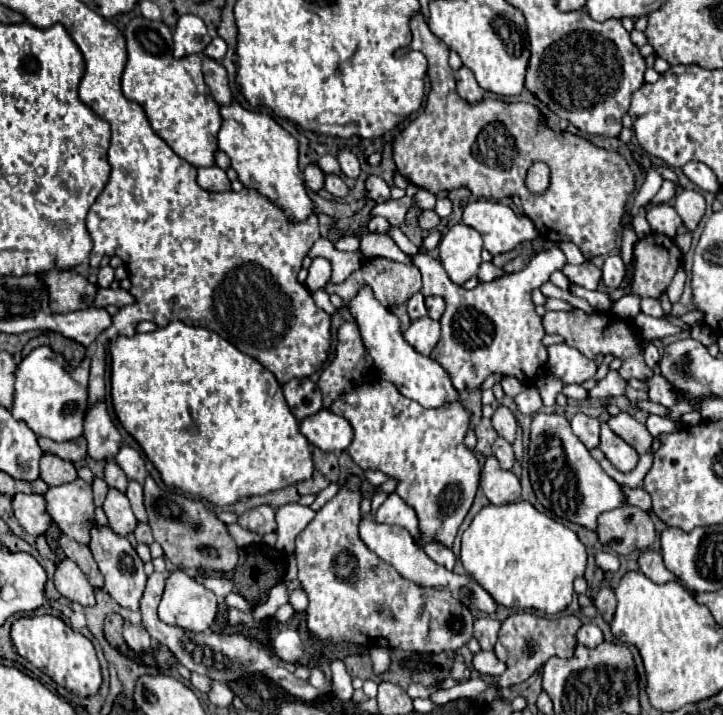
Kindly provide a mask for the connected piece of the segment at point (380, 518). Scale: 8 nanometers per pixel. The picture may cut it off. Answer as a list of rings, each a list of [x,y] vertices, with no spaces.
[[[389,494],[387,500],[379,506],[377,514],[375,514],[377,522],[385,522],[385,524],[395,524],[405,528],[413,538],[419,538],[419,526],[417,526],[417,516],[413,512],[411,506],[407,506],[399,496]]]

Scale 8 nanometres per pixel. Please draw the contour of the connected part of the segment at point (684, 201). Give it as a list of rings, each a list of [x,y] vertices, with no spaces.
[[[681,190],[675,202],[675,210],[689,230],[695,230],[705,214],[705,198],[695,190]]]

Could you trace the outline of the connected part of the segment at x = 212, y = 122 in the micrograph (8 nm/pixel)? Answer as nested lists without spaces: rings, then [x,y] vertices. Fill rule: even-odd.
[[[135,16],[125,28],[127,40],[127,66],[123,72],[123,94],[137,102],[153,128],[153,132],[165,140],[171,150],[193,166],[215,166],[217,132],[221,128],[219,104],[213,100],[203,74],[201,56],[173,58],[173,34],[163,22],[153,22],[143,16]]]

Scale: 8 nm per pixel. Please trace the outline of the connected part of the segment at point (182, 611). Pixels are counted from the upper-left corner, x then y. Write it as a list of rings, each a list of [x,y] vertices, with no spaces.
[[[183,570],[169,574],[159,602],[159,620],[189,632],[205,632],[217,614],[217,596]]]

